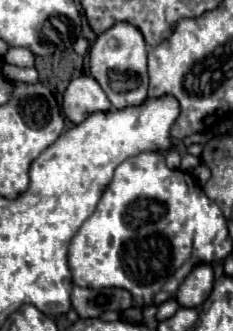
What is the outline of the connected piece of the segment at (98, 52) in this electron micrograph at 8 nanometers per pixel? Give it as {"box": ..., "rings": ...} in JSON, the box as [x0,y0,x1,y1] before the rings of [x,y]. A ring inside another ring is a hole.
{"box":[90,22,148,108],"rings":[[[118,22],[96,38],[94,46],[90,48],[90,74],[98,80],[114,108],[140,104],[146,98],[148,90],[146,56],[148,46],[144,42],[142,32],[128,22]]]}

